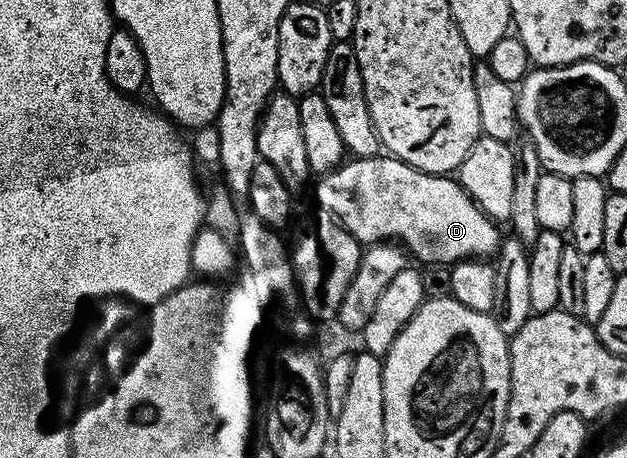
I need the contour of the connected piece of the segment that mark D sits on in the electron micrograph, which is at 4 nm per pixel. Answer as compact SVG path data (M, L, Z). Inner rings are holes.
M378 155L358 157L324 174L317 185L317 205L332 213L357 241L362 243L400 243L410 258L418 257L422 266L452 267L466 259L485 259L498 252L503 240L498 222L489 217L469 198L460 181L449 175L424 173L397 157Z

